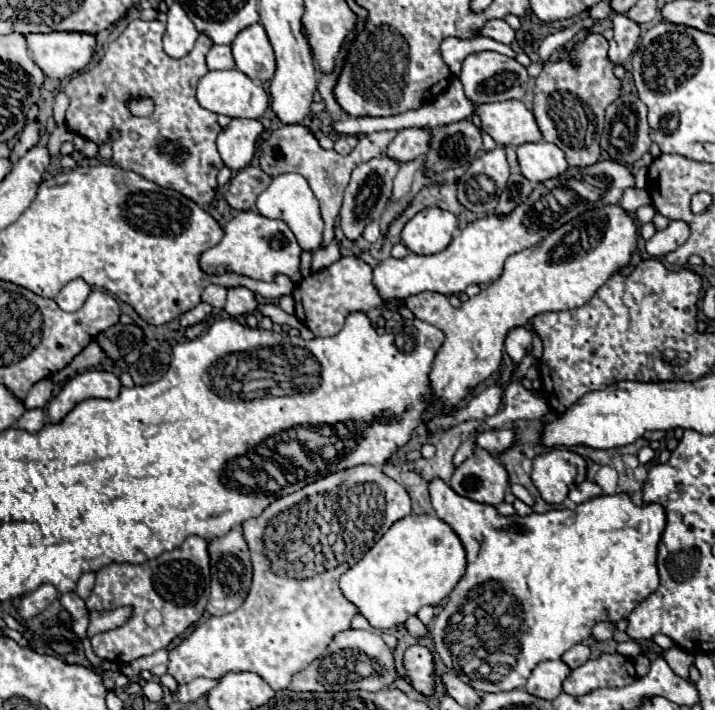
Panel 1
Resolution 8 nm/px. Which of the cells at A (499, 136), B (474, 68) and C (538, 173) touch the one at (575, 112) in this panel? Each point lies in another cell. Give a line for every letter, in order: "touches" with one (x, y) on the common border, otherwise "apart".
A: touches (536, 121)
B: touches (531, 89)
C: touches (560, 149)

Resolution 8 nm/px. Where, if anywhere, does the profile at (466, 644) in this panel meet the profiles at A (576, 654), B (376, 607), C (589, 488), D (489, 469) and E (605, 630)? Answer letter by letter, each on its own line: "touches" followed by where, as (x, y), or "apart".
A: touches (571, 647)
B: touches (463, 548)
C: touches (590, 498)
D: touches (467, 496)
E: touches (598, 622)

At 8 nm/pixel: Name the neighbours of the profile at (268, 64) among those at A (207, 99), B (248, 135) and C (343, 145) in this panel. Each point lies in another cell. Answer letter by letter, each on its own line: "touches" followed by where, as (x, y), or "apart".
A: touches (247, 75)
B: apart
C: apart

